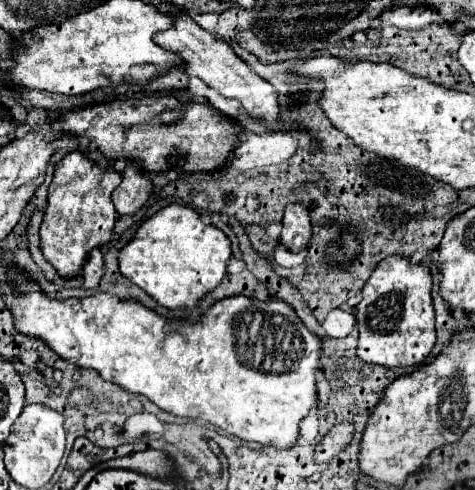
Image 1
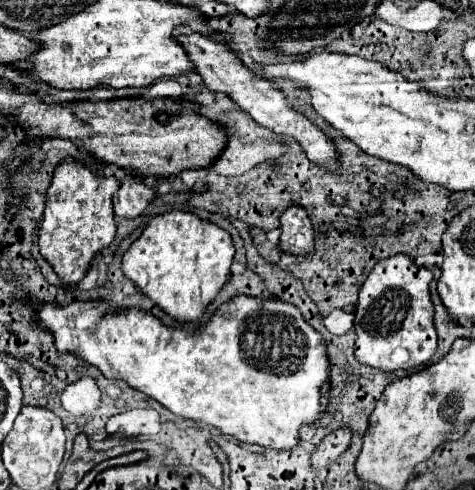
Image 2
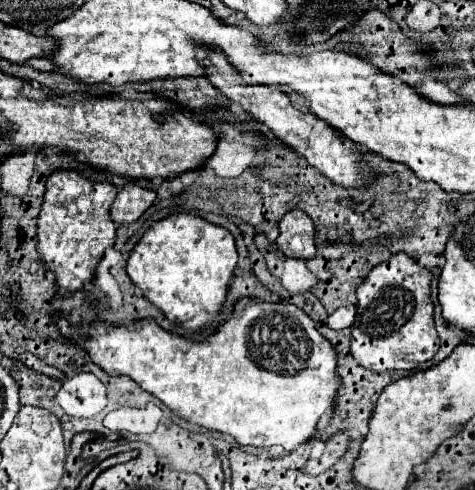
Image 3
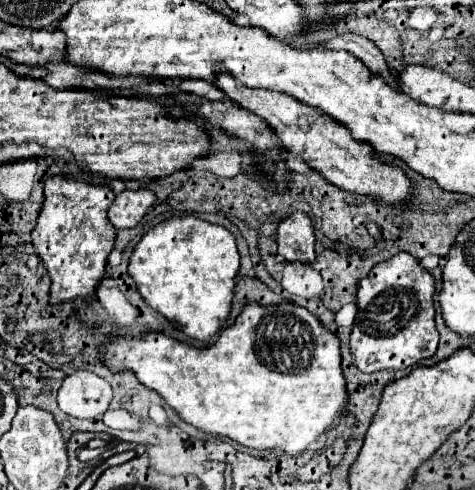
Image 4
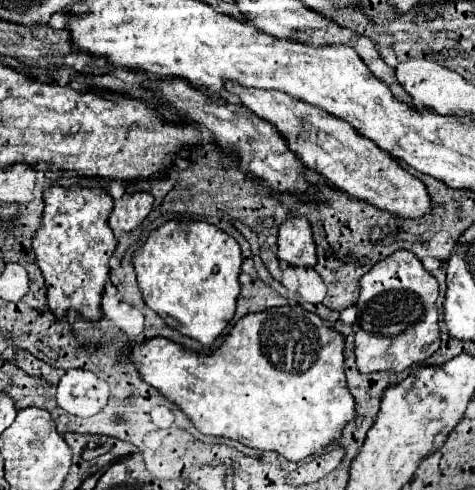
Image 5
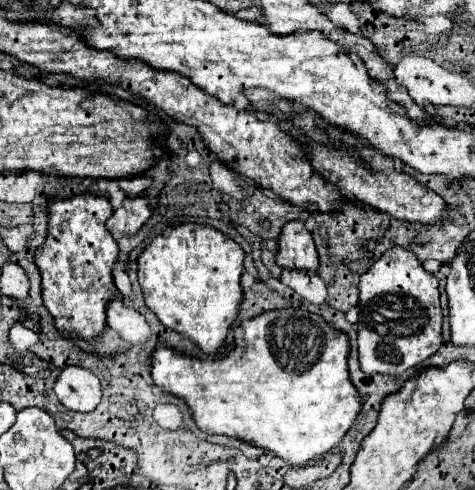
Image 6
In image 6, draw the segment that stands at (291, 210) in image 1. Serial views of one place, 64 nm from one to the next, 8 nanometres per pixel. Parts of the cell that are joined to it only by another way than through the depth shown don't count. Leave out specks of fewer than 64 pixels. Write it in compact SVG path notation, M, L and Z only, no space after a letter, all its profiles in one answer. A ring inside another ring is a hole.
M292 220L282 226L276 262L288 270L318 270L318 252L304 222Z

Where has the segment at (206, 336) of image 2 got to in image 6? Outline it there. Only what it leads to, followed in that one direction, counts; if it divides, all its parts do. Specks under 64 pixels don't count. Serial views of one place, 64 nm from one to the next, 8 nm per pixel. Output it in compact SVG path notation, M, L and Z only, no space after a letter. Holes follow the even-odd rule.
M270 310L270 312L264 312L256 318L250 318L250 320L244 320L236 326L234 330L234 348L230 352L226 352L224 356L216 358L216 360L198 360L198 358L190 358L186 354L180 354L178 350L166 346L164 342L158 342L156 344L156 350L152 352L150 356L150 374L152 374L152 380L156 386L160 386L164 392L176 396L176 398L182 398L186 402L186 406L190 408L192 412L192 418L196 422L196 426L206 432L206 434L224 434L224 436L230 436L230 438L238 438L242 442L248 442L248 444L254 444L258 448L264 448L268 452L274 452L276 456L280 456L282 460L286 460L288 464L304 464L308 460L314 460L314 458L320 458L322 454L326 454L330 448L334 448L342 436L348 432L348 428L354 424L358 412L360 412L360 396L354 388L354 384L348 380L348 348L350 348L350 342L348 342L348 336L336 328L332 328L322 316L318 314L312 314L308 310Z

